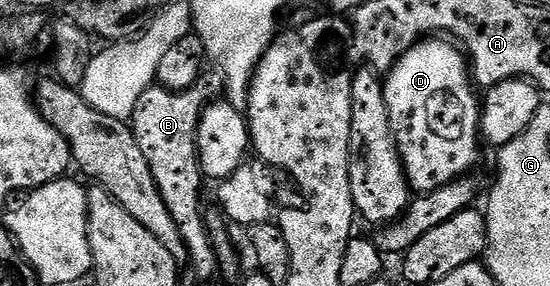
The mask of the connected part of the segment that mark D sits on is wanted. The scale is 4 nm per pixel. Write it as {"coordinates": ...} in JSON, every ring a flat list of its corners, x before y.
{"coordinates":[[448,39,417,40,396,60,395,67,388,70,383,82,386,107,390,111,390,127,396,134,396,146,400,161,404,164,404,177,408,180,409,190,416,195,438,191,438,187,446,187,450,182,471,174,482,150,482,101,470,76,470,65,465,54]]}

